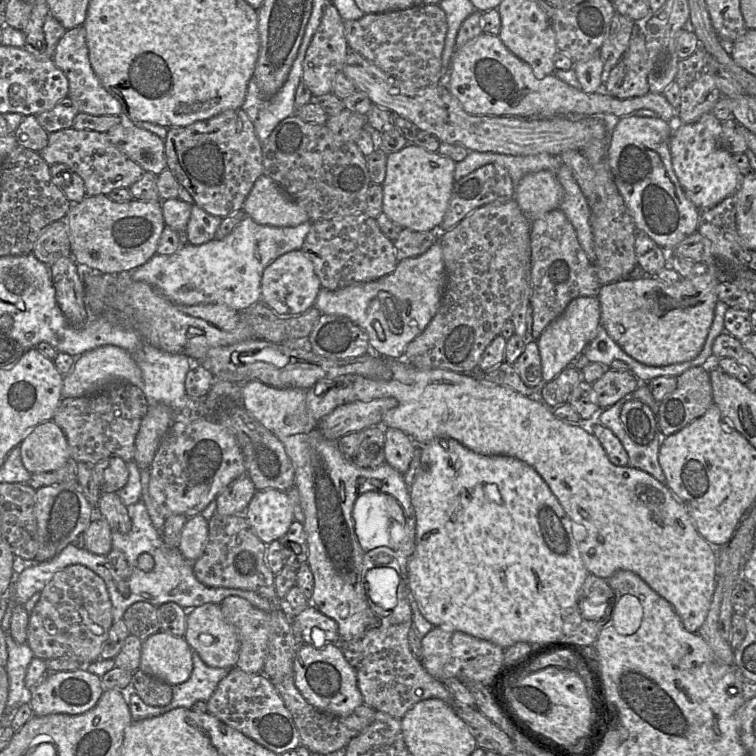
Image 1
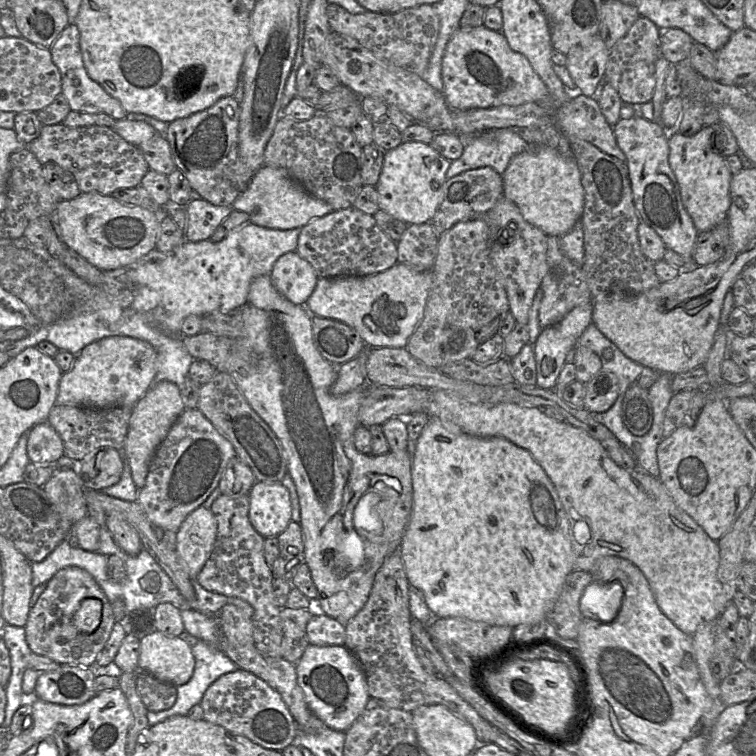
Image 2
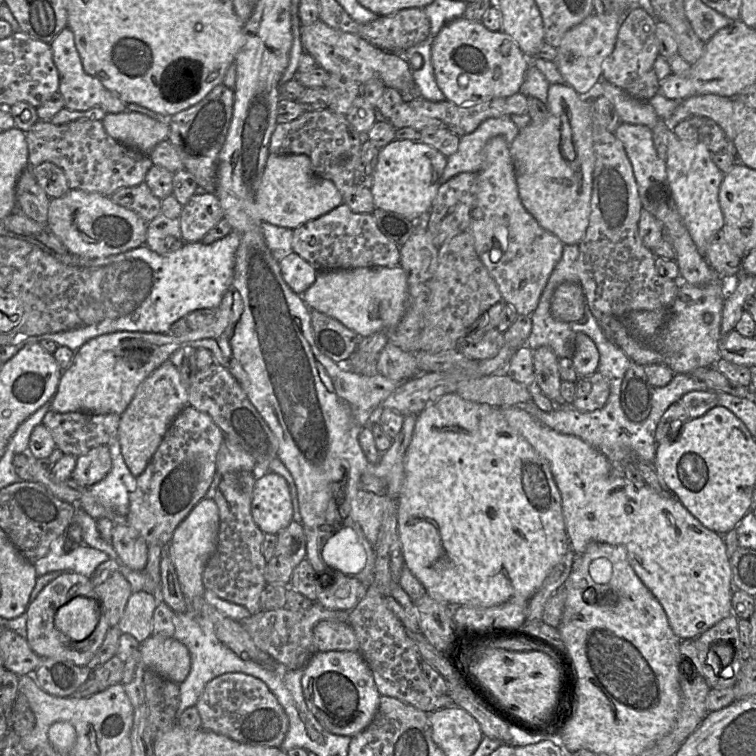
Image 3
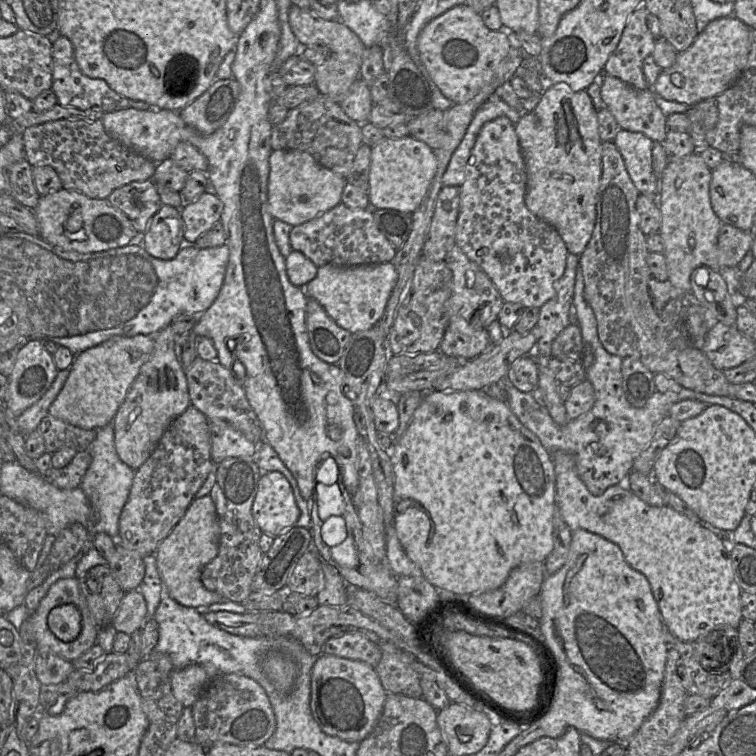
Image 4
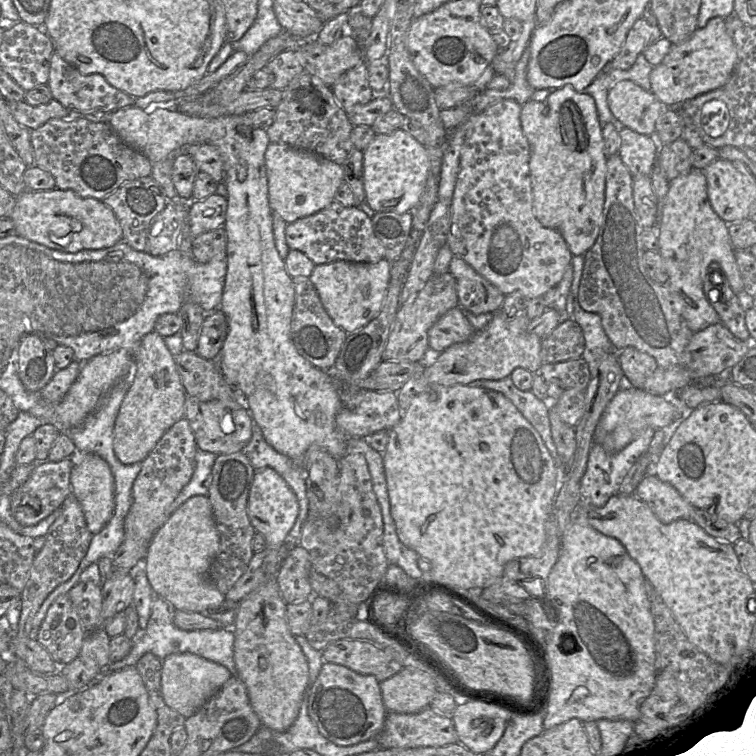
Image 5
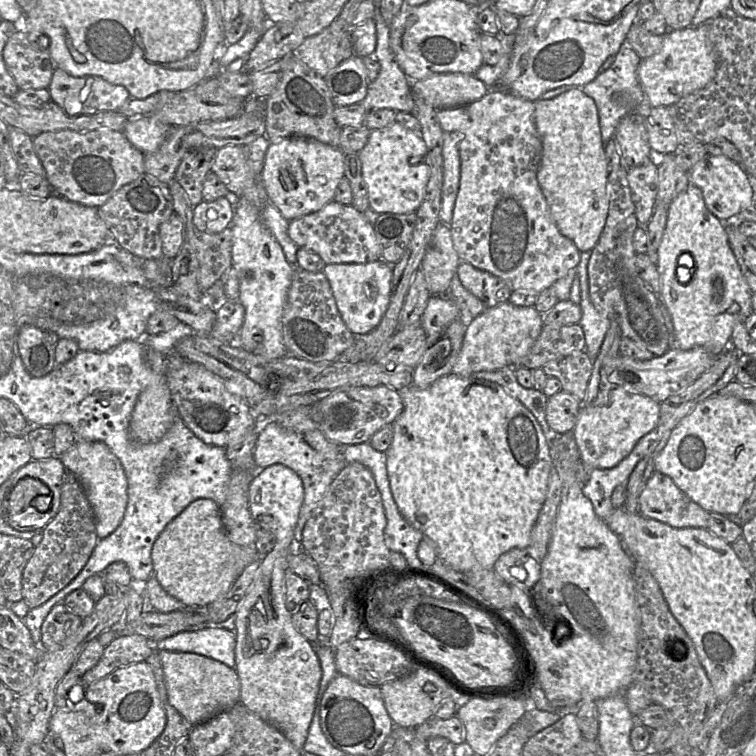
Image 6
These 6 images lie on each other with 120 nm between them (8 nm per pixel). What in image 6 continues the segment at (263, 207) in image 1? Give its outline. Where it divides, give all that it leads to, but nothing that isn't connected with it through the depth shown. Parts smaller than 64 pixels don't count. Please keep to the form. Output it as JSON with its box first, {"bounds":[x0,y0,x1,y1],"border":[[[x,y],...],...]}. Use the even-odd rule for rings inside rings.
{"bounds":[262,137,345,221],"border":[[[288,137],[271,141],[262,169],[262,182],[269,201],[288,221],[321,210],[334,200],[336,189],[345,178],[344,156],[340,147],[313,138]]]}

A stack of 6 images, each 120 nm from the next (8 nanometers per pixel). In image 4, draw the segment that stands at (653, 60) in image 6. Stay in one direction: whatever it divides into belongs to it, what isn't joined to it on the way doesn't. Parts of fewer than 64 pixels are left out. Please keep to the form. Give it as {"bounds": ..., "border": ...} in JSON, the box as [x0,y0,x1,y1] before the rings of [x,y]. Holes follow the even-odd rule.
{"bounds":[652,16,750,106],"border":[[[734,16],[715,19],[698,34],[688,49],[677,54],[676,61],[670,68],[662,69],[652,91],[665,100],[689,106],[715,97],[727,90],[739,78],[746,67],[750,49],[750,27]],[[673,73],[683,76],[685,84],[682,87],[676,87],[671,82]]]}

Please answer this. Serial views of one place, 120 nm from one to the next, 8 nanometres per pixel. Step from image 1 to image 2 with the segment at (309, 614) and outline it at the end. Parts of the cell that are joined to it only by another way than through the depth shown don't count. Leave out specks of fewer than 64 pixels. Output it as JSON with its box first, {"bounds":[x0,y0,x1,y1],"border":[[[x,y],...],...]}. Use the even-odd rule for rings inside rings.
{"bounds":[306,615,345,646],"border":[[[313,615],[306,626],[309,644],[315,646],[344,646],[345,624],[325,615]]]}

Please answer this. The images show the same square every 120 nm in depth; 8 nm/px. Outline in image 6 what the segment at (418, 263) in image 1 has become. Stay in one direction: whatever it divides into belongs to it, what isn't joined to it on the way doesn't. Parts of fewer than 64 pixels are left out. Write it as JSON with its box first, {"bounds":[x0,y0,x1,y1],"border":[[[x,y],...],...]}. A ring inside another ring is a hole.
{"bounds":[323,259,392,337],"border":[[[383,259],[364,264],[326,264],[323,268],[339,314],[356,337],[371,332],[381,321],[392,292],[392,266]]]}

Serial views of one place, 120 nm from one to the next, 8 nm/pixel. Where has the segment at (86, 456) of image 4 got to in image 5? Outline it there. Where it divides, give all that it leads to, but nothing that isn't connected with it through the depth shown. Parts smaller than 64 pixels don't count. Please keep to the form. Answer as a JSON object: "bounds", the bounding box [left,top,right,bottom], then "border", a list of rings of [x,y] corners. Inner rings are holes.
{"bounds":[10,459,73,526],"border":[[[71,459],[36,464],[27,480],[10,495],[11,511],[14,496],[21,500],[20,505],[27,505],[31,497],[40,500],[41,508],[36,516],[26,516],[23,512],[16,512],[21,526],[33,526],[61,508],[66,497],[72,493],[70,478],[73,465]]]}

